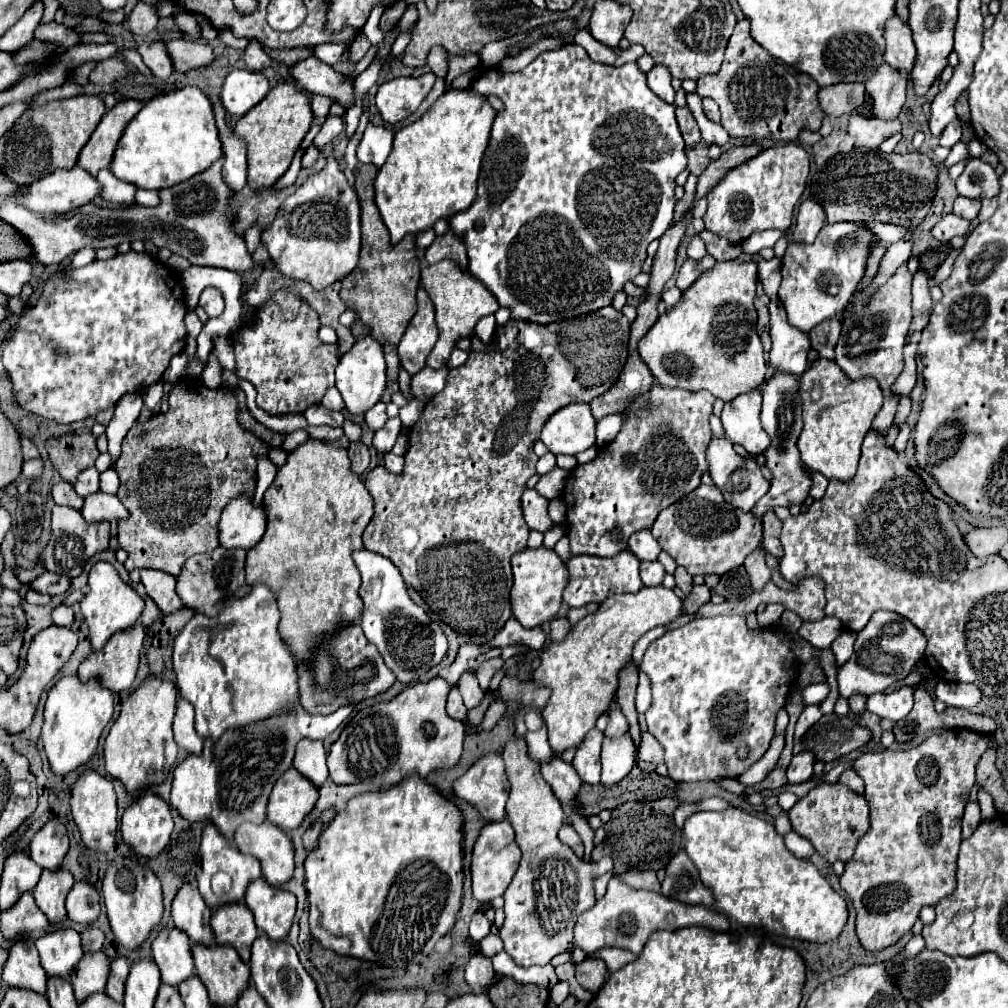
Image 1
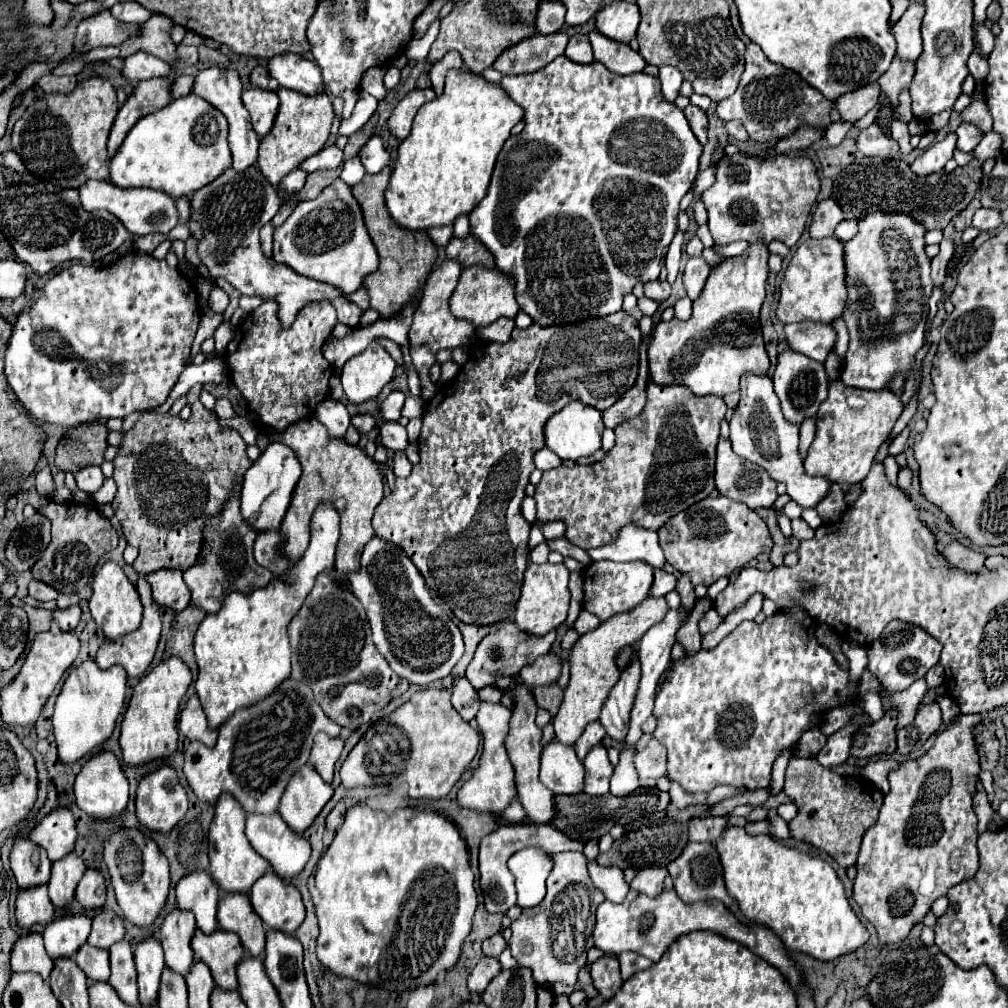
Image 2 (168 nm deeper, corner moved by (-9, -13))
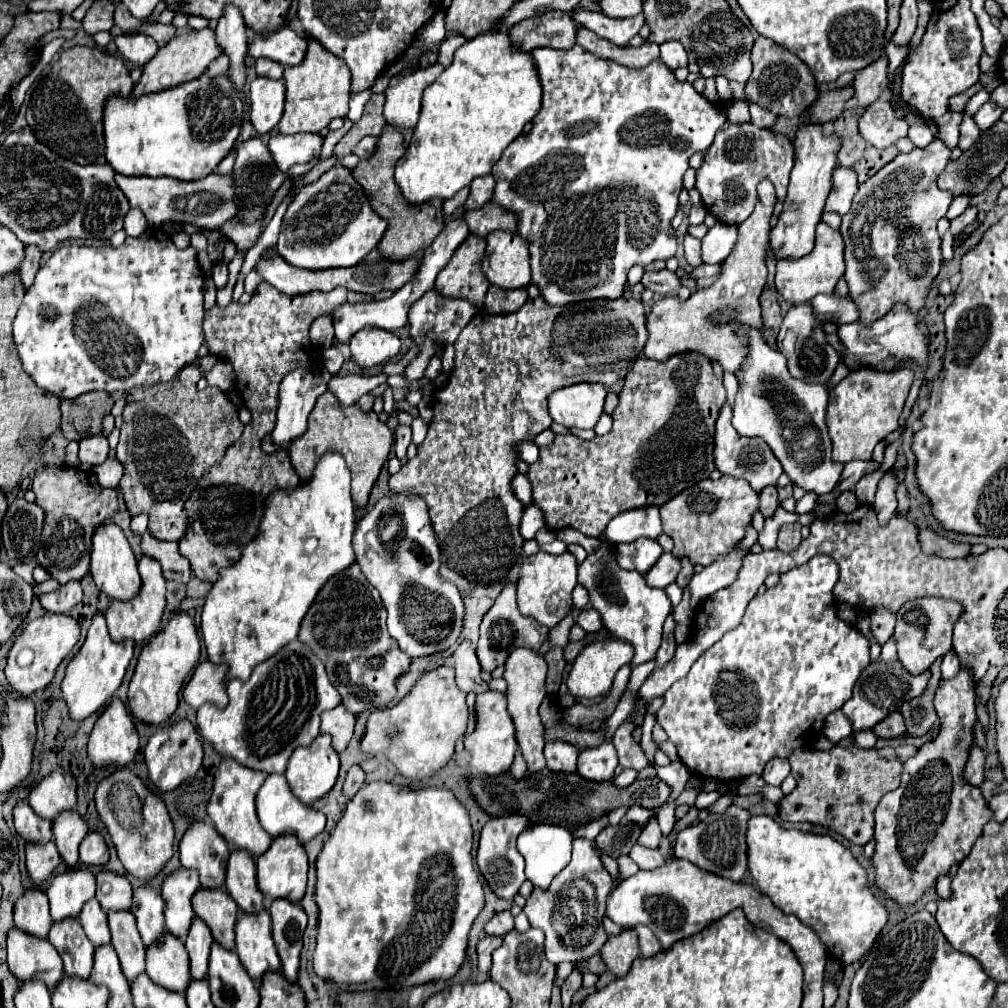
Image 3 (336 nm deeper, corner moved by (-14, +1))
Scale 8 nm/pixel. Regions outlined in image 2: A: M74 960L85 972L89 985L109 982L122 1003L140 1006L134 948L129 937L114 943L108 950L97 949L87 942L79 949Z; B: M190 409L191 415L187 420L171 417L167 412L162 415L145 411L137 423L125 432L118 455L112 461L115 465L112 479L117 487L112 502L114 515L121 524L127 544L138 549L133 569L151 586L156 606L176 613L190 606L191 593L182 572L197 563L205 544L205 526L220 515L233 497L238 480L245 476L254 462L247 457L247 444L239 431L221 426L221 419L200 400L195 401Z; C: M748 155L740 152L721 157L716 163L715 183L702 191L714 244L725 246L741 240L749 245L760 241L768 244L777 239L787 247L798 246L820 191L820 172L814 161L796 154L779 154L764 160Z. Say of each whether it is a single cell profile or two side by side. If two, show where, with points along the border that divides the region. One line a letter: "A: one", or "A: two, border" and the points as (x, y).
A: two, border (108, 950), (109, 966), (108, 981)
B: two, border (181, 572), (172, 567), (160, 567), (144, 578)
C: one

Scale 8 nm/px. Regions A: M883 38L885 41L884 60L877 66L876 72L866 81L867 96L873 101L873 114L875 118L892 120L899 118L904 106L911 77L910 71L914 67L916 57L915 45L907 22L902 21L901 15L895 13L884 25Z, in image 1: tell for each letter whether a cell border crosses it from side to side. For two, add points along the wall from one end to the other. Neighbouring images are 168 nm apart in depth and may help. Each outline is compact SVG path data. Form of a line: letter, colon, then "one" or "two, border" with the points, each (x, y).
A: two, border (883, 61), (896, 67), (909, 73)

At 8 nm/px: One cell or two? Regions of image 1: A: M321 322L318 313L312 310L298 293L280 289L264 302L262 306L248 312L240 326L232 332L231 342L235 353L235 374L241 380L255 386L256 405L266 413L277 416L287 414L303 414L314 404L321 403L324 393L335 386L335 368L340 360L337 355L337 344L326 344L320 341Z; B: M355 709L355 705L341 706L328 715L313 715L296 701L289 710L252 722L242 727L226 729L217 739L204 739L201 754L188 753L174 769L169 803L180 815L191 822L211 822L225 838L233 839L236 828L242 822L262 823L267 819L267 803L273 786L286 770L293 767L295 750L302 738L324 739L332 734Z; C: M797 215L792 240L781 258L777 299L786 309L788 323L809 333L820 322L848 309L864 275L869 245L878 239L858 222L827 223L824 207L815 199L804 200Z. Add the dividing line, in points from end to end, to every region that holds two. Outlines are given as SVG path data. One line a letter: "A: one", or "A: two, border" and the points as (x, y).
A: one
B: one
C: two, border (826, 223), (819, 229), (812, 241), (792, 240)

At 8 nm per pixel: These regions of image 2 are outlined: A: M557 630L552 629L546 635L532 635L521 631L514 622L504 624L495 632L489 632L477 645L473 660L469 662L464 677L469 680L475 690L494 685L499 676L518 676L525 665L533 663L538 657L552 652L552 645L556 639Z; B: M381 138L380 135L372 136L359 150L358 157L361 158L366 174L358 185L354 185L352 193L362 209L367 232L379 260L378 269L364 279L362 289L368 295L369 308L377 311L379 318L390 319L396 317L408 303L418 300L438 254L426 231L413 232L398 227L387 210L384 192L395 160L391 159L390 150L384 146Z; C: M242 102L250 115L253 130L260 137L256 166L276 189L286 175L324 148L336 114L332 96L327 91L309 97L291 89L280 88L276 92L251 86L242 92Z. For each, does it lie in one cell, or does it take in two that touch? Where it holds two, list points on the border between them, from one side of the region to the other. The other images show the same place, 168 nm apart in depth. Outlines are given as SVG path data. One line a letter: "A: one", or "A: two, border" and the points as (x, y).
A: one
B: two, border (391, 166), (387, 165), (378, 172), (366, 174)
C: two, border (276, 92), (279, 103), (275, 118), (270, 131), (260, 137)

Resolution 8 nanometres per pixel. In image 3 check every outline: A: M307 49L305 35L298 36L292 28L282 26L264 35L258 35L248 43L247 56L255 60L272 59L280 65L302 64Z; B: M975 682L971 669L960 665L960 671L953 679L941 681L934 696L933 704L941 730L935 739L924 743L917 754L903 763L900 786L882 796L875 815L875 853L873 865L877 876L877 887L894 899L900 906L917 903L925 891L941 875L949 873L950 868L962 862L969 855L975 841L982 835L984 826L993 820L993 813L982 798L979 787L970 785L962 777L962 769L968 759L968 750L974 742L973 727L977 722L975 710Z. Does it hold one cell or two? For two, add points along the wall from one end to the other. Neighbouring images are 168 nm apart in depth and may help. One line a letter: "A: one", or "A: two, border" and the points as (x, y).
A: one
B: one

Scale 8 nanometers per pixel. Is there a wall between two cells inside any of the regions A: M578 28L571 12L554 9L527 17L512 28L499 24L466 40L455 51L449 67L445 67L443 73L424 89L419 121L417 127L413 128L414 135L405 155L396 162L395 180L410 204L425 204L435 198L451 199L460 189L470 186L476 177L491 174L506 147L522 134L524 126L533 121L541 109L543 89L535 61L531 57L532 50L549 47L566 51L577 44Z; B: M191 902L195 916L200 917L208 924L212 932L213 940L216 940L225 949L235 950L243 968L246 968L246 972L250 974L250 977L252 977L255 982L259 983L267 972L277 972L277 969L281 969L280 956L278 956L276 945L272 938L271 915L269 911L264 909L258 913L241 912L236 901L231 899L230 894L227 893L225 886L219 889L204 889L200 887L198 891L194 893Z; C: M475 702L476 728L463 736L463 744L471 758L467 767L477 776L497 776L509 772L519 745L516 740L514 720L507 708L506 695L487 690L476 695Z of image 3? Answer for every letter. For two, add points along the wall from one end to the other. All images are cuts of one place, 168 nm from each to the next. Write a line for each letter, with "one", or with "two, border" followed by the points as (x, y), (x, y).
A: two, border (509, 28), (509, 36), (520, 47), (530, 52)
B: two, border (240, 911), (235, 920), (235, 949)
C: one

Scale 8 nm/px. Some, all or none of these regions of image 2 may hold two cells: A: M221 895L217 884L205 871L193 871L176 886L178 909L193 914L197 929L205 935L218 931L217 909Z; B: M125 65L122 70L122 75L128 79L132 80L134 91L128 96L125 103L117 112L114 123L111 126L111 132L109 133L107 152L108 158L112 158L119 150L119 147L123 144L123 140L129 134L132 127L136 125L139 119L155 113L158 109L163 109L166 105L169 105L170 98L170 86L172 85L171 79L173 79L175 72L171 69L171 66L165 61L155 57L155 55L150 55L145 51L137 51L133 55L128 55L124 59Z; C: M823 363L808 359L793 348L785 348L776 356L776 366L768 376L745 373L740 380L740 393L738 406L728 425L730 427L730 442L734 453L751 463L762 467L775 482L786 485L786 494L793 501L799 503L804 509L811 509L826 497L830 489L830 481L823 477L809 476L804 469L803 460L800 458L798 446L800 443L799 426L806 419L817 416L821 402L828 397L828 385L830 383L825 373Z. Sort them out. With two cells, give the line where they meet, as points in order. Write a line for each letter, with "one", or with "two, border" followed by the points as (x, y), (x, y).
A: one
B: two, border (170, 79), (158, 76), (138, 80), (133, 83)
C: two, border (770, 373), (773, 390), (778, 399), (781, 414), (786, 420), (798, 426)

